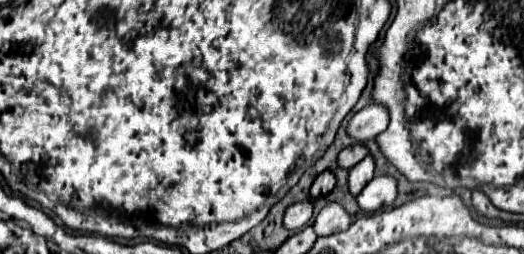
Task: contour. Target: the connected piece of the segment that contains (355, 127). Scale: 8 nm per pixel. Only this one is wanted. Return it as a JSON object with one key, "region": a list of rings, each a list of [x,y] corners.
{"region":[[[372,103],[352,115],[352,119],[348,121],[346,133],[356,141],[366,141],[386,131],[386,127],[388,127],[388,111],[382,105]]]}

